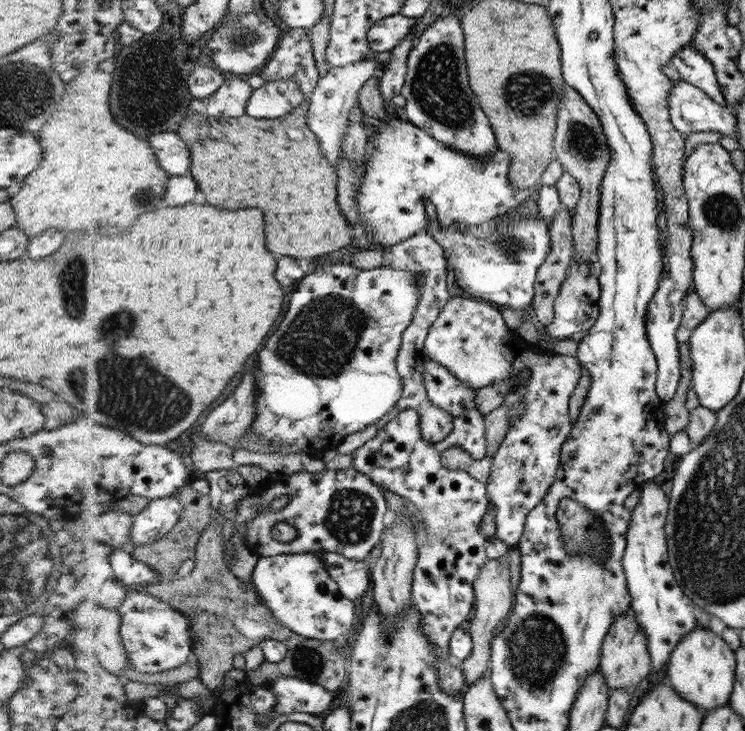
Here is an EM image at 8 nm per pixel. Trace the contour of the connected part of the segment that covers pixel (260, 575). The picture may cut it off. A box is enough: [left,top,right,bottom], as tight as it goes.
[253,551,356,640]

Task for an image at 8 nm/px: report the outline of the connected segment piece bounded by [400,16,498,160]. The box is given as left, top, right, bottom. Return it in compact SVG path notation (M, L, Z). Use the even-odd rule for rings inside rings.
M443 16L417 39L407 58L405 84L401 88L406 103L400 114L414 126L433 135L438 142L463 154L489 160L497 152L497 140L492 123L488 122L476 94L468 86L462 32L456 16Z

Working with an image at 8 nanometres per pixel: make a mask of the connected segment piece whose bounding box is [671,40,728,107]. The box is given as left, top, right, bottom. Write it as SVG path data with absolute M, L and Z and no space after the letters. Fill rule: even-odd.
M694 40L675 53L675 56L671 58L672 64L678 69L683 80L701 87L714 102L728 107L724 88L717 81L713 63L705 58L705 54L702 54L693 43Z

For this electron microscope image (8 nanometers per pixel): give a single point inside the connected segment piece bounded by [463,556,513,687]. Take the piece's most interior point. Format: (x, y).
(493, 602)

